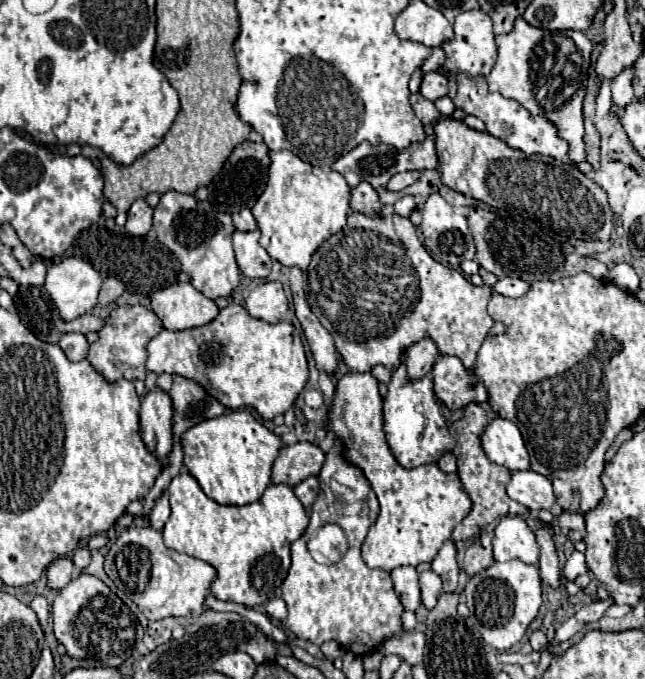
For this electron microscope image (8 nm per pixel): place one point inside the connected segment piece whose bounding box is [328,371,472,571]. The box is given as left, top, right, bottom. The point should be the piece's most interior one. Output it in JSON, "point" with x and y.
{"point":[419,507]}

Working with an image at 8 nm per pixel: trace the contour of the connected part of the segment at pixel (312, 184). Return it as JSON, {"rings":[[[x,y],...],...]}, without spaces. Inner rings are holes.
{"rings":[[[272,151],[268,187],[252,207],[252,215],[262,231],[260,245],[268,255],[282,265],[296,265],[306,271],[316,249],[346,227],[348,207],[350,187],[340,173],[312,167],[290,151]]]}

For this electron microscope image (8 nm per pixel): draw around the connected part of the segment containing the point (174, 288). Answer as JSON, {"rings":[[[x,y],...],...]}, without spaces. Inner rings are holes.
{"rings":[[[176,283],[152,297],[152,309],[168,331],[202,327],[220,313],[216,303],[196,291],[190,283]]]}

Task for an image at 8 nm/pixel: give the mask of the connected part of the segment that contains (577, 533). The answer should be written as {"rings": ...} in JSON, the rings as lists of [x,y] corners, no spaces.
{"rings":[[[562,511],[558,515],[558,527],[560,531],[572,541],[580,541],[586,535],[586,527],[584,527],[584,515],[582,513],[574,513],[574,511]]]}

